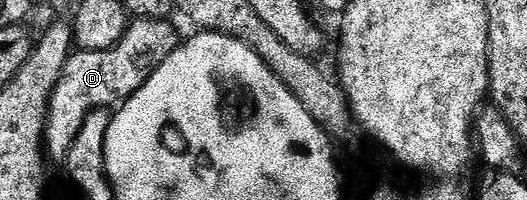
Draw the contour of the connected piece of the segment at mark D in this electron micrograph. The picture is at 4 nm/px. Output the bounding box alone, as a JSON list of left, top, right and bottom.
[45,18,181,161]

